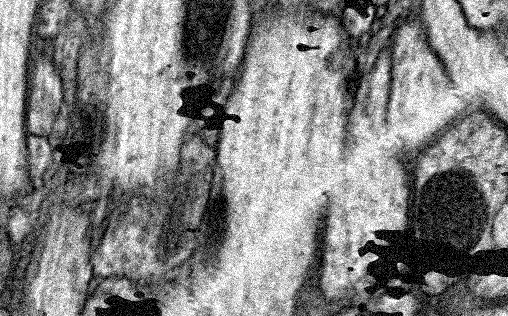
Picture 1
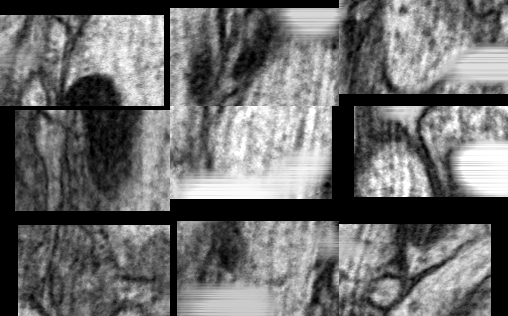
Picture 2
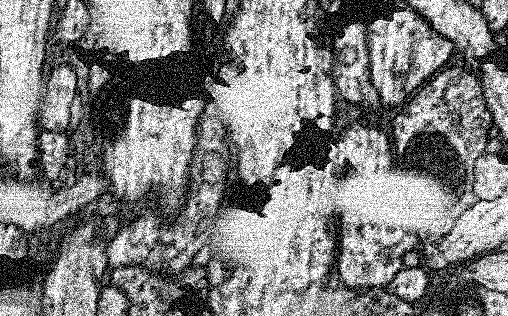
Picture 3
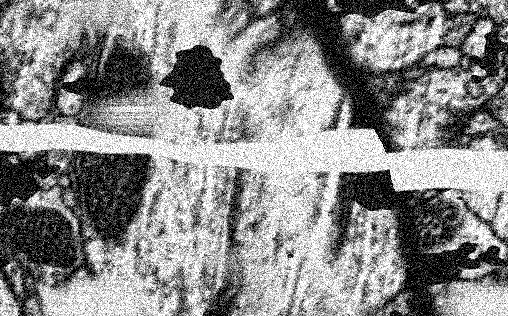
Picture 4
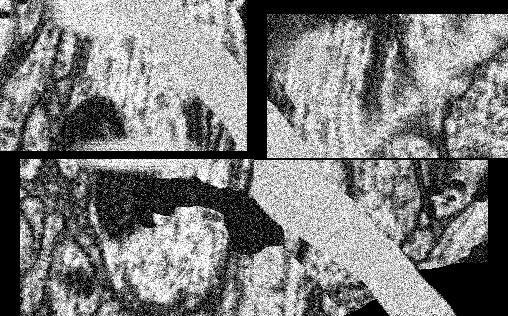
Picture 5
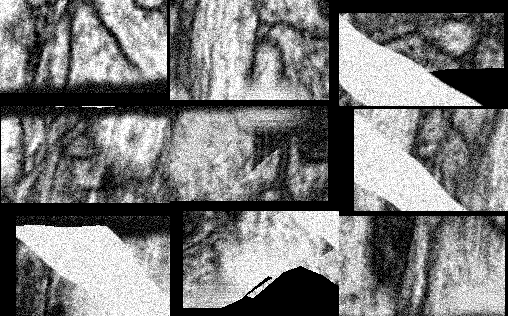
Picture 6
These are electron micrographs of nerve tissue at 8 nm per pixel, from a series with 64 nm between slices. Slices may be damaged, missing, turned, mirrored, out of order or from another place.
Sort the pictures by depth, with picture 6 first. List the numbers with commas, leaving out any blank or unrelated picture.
6, 1, 3, 2, 5, 4

